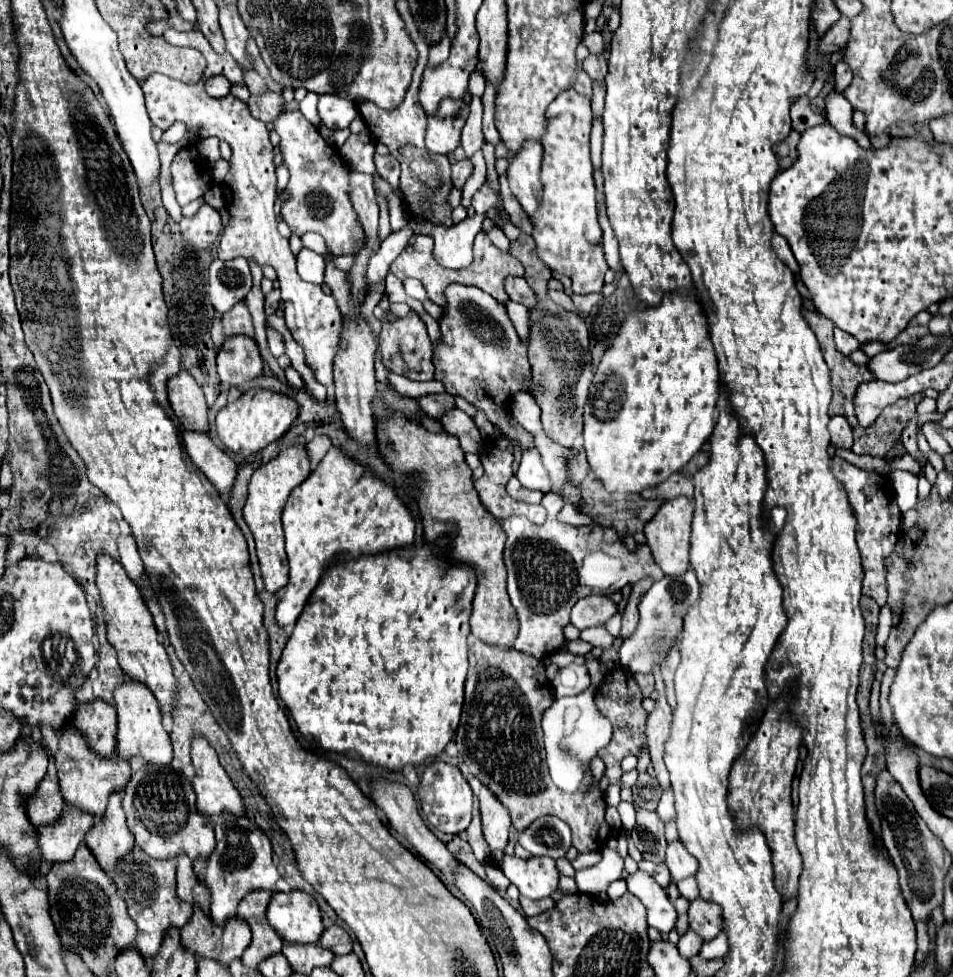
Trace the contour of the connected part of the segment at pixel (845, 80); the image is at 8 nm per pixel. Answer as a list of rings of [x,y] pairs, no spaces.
[[[845,61],[837,63],[837,67],[835,67],[835,91],[843,93],[851,85],[851,79],[853,79],[853,73],[851,73],[849,65],[845,65]]]

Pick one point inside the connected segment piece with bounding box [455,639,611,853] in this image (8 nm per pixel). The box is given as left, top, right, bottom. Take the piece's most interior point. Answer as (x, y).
(499, 736)

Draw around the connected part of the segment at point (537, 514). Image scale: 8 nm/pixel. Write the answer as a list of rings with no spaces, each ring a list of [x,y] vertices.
[[[485,441],[479,449],[479,459],[481,459],[481,465],[485,467],[485,475],[475,481],[475,489],[481,497],[481,503],[487,507],[487,511],[497,519],[505,519],[505,517],[511,517],[511,515],[525,515],[533,523],[541,525],[545,521],[545,507],[543,505],[529,505],[529,503],[523,503],[523,501],[515,501],[507,493],[507,481],[513,477],[513,469],[511,469],[513,453],[509,449],[497,449],[493,441]]]

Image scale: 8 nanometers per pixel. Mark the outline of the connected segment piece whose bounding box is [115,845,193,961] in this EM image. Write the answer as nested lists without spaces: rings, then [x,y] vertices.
[[[133,849],[133,857],[129,861],[121,861],[121,873],[117,875],[117,891],[127,903],[127,911],[131,919],[137,923],[139,935],[137,935],[137,949],[139,953],[151,961],[169,929],[183,929],[193,915],[193,907],[179,901],[175,893],[175,865],[177,861],[151,861],[151,857],[145,857],[141,849]]]

